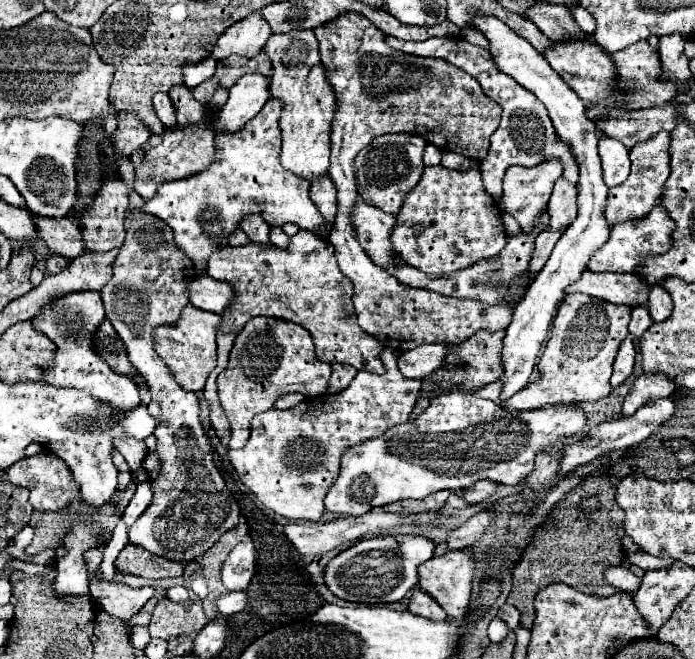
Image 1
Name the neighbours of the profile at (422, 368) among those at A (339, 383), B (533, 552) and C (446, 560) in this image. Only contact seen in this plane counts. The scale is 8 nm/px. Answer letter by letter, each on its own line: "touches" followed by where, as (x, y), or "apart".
A: apart
B: apart
C: apart

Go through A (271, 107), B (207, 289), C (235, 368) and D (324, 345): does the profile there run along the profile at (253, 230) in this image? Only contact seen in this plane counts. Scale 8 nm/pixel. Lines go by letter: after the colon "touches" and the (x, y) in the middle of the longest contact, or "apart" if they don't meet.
A: touches (254, 213)
B: apart
C: apart
D: touches (260, 242)

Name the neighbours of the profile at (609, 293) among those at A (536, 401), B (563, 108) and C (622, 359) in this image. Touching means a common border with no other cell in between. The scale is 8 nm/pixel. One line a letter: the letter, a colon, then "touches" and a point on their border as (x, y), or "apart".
A: touches (600, 298)
B: touches (574, 281)
C: apart

